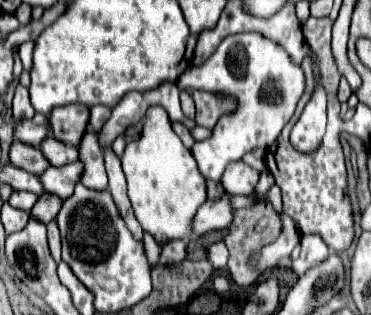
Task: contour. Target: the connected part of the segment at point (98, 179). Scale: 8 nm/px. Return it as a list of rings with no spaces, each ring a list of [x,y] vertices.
[[[86,132],[80,146],[80,160],[84,162],[82,184],[92,190],[108,190],[108,178],[104,170],[104,152],[98,146],[98,138],[92,132]]]

